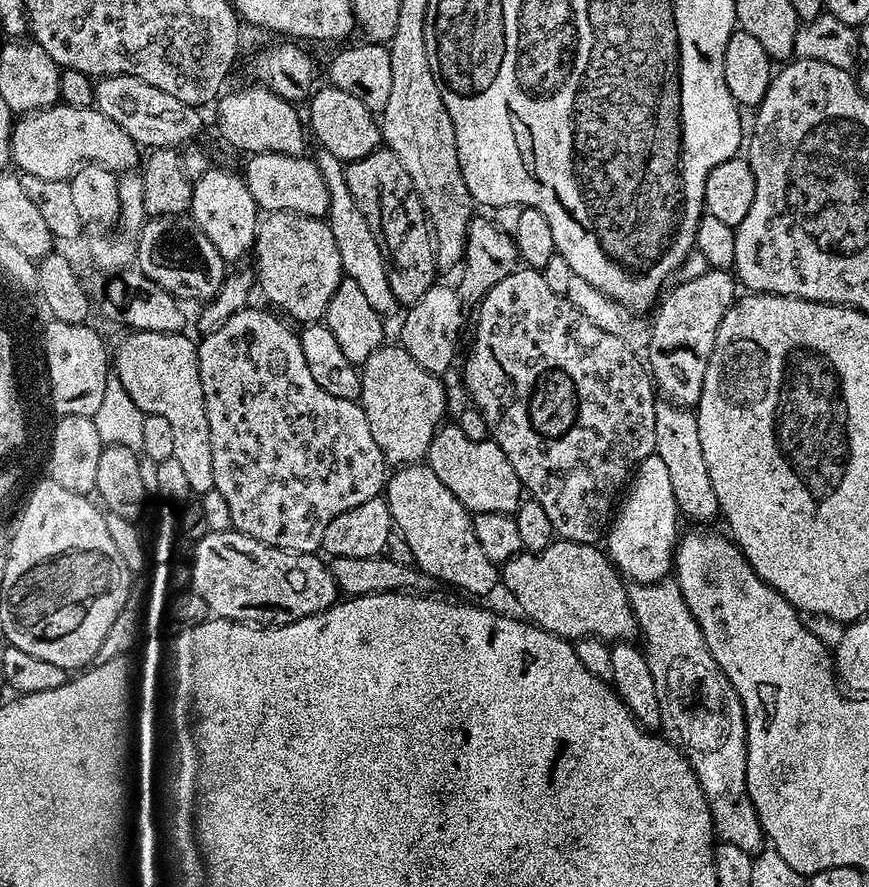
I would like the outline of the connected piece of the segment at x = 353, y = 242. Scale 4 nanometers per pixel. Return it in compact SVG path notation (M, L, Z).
M323 150L317 151L314 159L318 170L322 170L322 178L326 188L330 190L330 206L328 207L327 222L334 234L334 242L338 242L338 258L342 258L342 270L347 279L355 282L362 290L362 295L377 306L397 303L394 290L390 290L388 277L388 261L376 237L376 232L370 230L370 222L366 222L366 214L358 206L354 194L348 185L348 173L345 161L334 158L334 154Z

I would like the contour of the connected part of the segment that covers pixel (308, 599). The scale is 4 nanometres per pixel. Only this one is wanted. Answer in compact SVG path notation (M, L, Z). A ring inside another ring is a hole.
M229 530L226 532L209 532L203 533L204 537L199 537L195 541L195 544L200 547L200 585L194 589L202 598L206 598L206 606L209 613L213 617L222 620L239 620L241 622L247 622L249 624L255 624L257 626L272 626L278 624L289 624L295 620L301 620L307 616L313 616L318 614L322 610L326 610L331 604L337 603L338 589L334 578L330 574L327 563L319 555L310 552L287 552L284 548L275 548L269 544L263 544L261 540L255 540L250 538L246 534L235 530Z

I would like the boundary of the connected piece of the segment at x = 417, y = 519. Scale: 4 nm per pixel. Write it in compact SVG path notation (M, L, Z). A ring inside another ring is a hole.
M417 462L415 464L405 464L397 467L396 472L387 477L386 480L386 499L392 523L397 533L404 535L404 544L408 547L410 555L416 559L416 564L428 576L433 576L436 580L441 580L444 584L453 584L456 588L461 588L464 592L469 592L469 597L480 598L476 596L488 596L495 590L496 584L501 583L501 569L482 550L482 545L478 543L478 537L474 535L474 526L472 525L473 513L446 490L446 486L438 479L438 474L429 468L427 463Z

